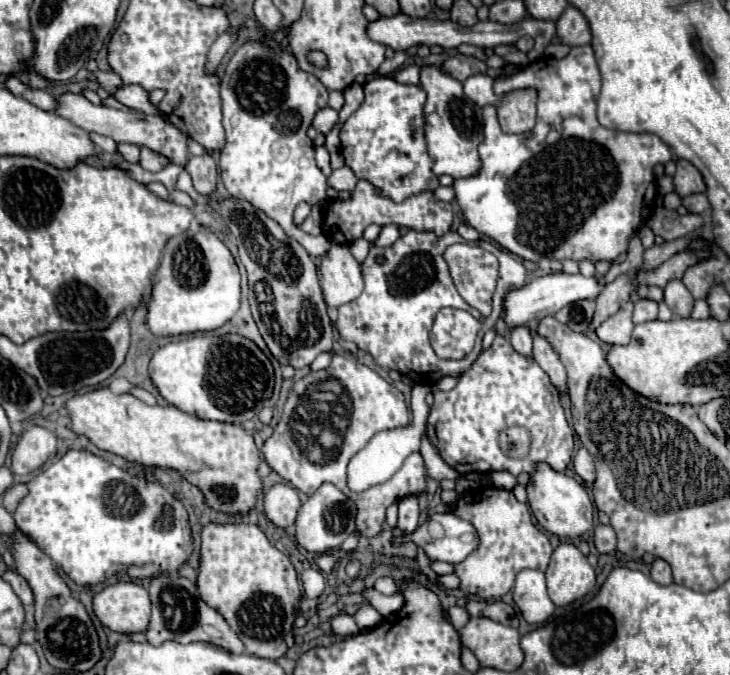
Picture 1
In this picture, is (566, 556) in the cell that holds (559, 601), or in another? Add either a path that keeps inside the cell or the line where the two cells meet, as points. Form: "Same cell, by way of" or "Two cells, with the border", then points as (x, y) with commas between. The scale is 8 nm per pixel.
Same cell, by way of (555, 590), (561, 560)

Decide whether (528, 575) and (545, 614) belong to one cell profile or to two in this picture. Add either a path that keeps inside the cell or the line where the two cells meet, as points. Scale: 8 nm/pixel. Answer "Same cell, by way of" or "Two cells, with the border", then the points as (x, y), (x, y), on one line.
Same cell, by way of (530, 603)

